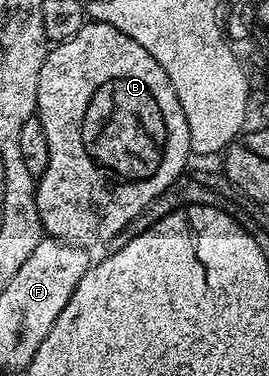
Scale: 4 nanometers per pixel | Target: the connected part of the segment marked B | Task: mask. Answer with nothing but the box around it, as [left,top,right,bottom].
[35,22,191,246]

